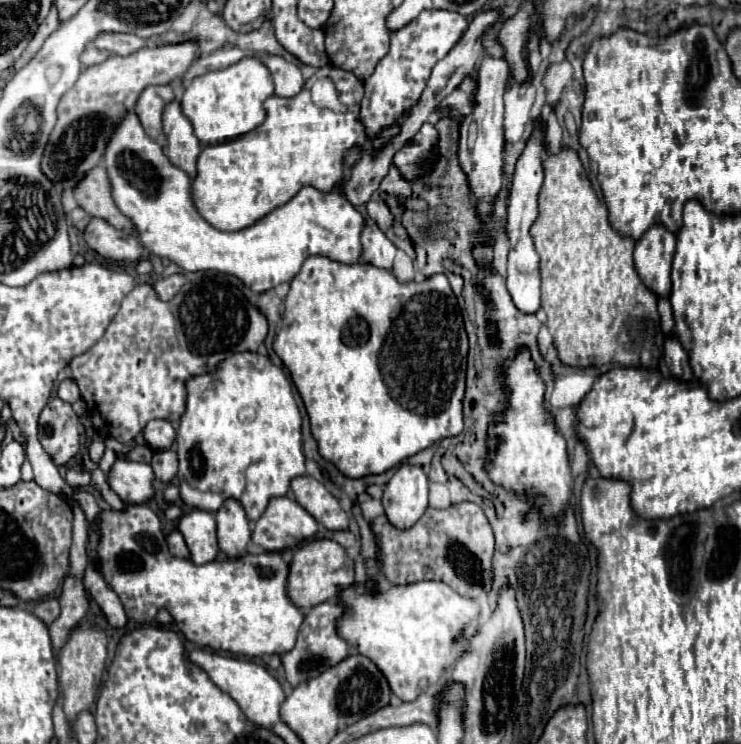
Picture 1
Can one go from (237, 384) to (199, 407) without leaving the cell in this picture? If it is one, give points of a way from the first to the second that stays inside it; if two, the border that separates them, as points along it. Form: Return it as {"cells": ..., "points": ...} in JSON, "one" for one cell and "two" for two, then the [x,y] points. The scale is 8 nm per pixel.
{"cells":"one","points":[[210,411]]}

